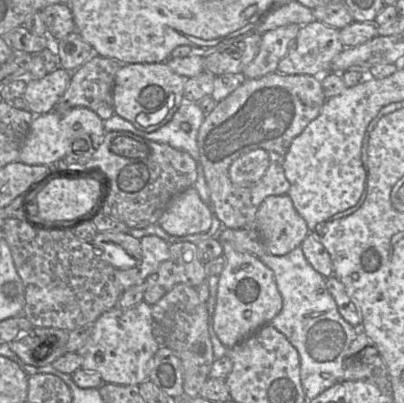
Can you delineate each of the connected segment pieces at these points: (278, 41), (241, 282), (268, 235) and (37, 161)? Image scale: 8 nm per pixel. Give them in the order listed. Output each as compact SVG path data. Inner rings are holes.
M288 24L263 33L258 53L242 71L242 79L256 79L276 72L279 61L287 54L300 27Z
M220 242L225 267L219 275L213 329L226 348L232 348L258 331L282 309L282 297L272 270L259 257L236 249L230 242Z
M287 194L268 196L261 202L256 212L254 228L266 251L278 256L285 255L300 246L309 234L306 221L298 214Z
M74 107L66 111L51 111L37 115L22 144L18 161L27 165L51 166L72 152L91 157L102 143L105 133L103 120L86 107ZM78 139L87 142L88 150L86 152L79 151Z

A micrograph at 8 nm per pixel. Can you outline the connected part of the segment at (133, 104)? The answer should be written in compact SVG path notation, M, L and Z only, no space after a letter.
M166 62L122 64L114 80L114 112L139 131L155 132L171 120L184 101L185 80L173 72Z

